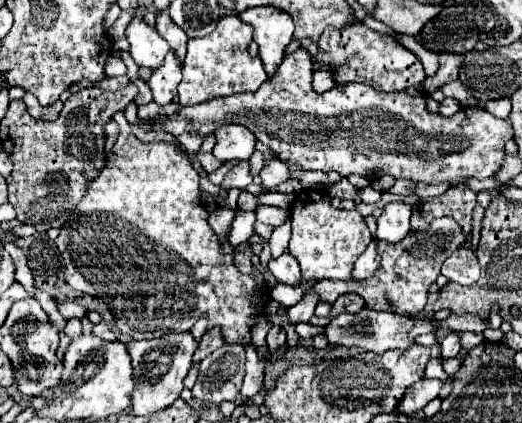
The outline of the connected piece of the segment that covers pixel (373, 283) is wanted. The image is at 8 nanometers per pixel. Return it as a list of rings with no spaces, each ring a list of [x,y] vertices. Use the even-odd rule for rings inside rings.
[[[439,217],[439,219],[433,219],[433,223],[429,223],[425,231],[411,231],[409,235],[405,235],[405,239],[401,239],[395,245],[379,241],[377,247],[381,255],[381,265],[371,277],[363,281],[357,281],[357,279],[319,281],[313,289],[327,303],[335,303],[337,297],[345,293],[357,293],[359,297],[363,297],[365,305],[373,311],[389,311],[405,317],[415,317],[417,313],[423,311],[427,303],[427,289],[439,277],[443,261],[455,249],[463,247],[463,243],[465,243],[465,233],[461,231],[461,225],[451,217]]]

